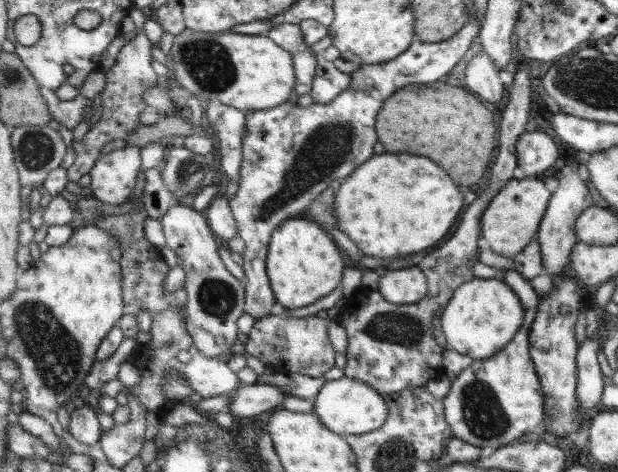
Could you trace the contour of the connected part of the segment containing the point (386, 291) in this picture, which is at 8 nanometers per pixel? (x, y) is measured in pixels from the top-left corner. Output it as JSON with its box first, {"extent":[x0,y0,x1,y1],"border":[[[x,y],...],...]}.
{"extent":[378,266,428,304],"border":[[[389,266],[389,271],[379,279],[378,291],[393,304],[413,304],[426,296],[428,284],[419,267]]]}

